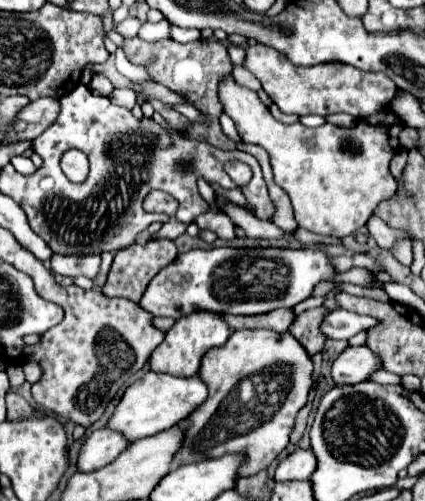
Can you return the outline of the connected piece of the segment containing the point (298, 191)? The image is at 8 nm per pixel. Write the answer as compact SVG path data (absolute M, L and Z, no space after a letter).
M232 76L220 84L220 100L224 112L234 120L240 138L262 146L270 154L274 180L288 192L300 228L344 238L358 232L372 216L376 204L396 192L396 180L388 166L400 148L398 134L404 130L404 124L390 108L380 108L376 116L368 116L352 128L334 124L308 128L300 122L286 126L270 114L256 92L234 84Z

